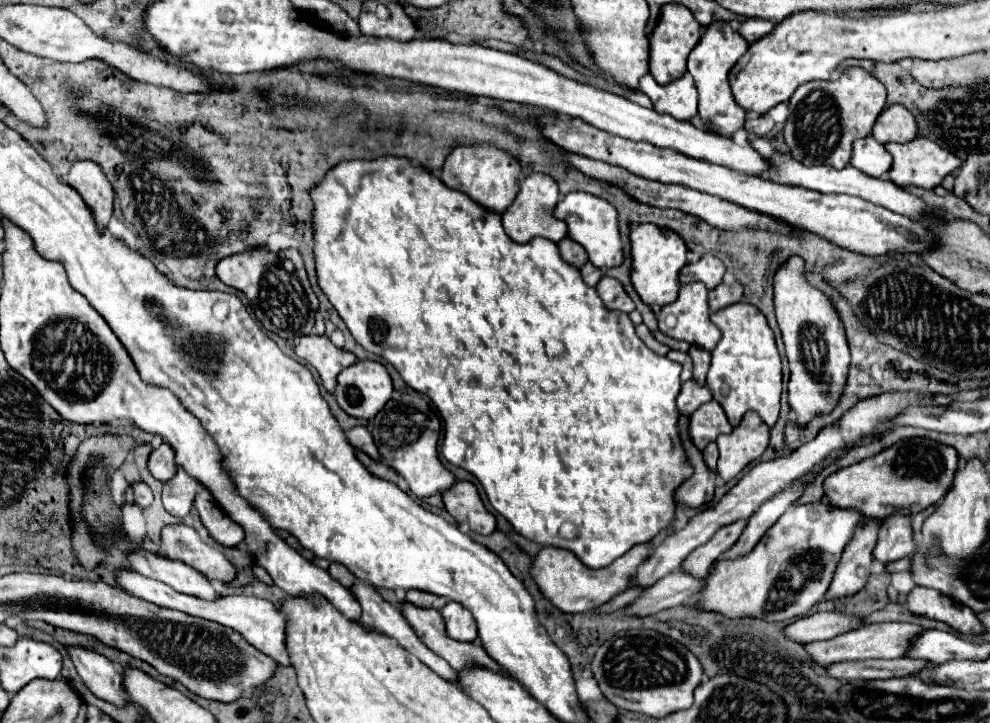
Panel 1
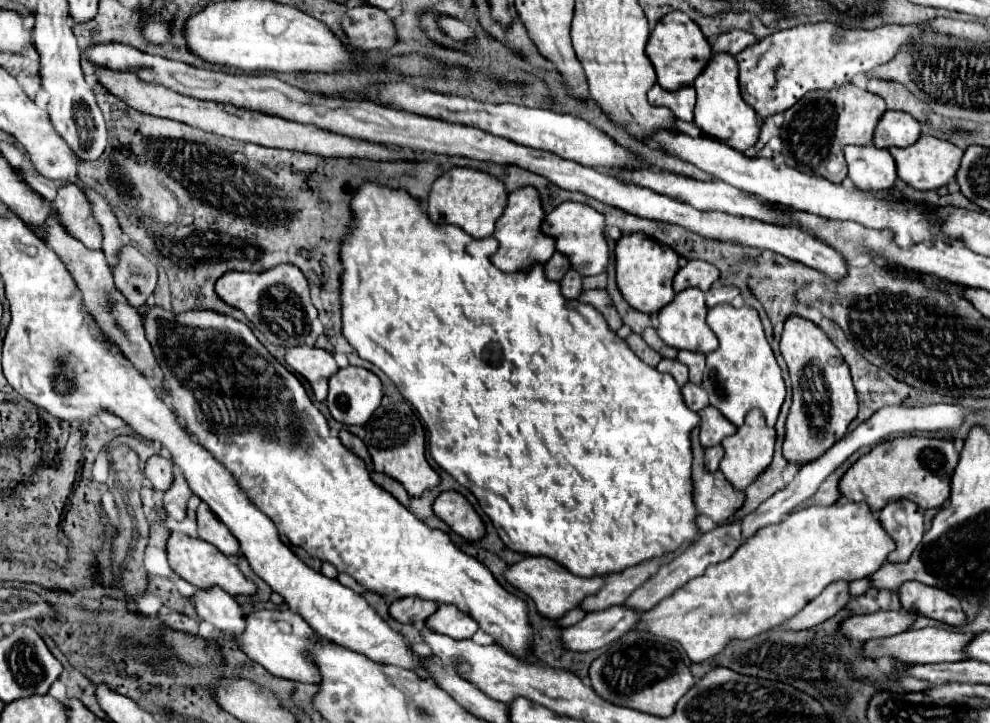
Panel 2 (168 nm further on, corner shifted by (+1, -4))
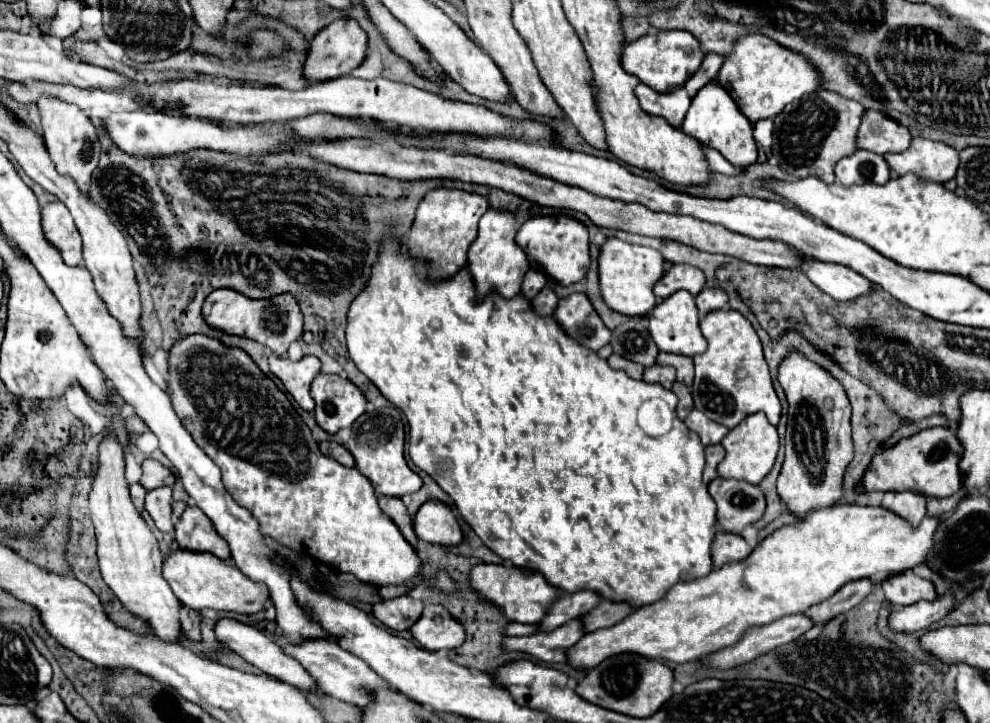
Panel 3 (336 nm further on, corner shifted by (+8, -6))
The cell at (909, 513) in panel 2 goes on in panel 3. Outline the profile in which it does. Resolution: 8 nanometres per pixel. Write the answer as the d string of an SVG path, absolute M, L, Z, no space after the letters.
M910 490L884 492L882 506L888 510L894 510L898 516L902 516L914 526L926 516L926 496L910 492Z

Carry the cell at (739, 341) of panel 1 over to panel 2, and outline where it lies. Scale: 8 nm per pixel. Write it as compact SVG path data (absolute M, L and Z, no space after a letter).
M717 304L707 314L709 328L719 338L719 348L707 354L707 368L703 376L703 388L709 392L711 406L719 408L731 424L741 426L745 414L759 408L769 426L775 426L777 414L785 398L785 384L775 354L765 338L761 320L755 308L735 308L731 304Z

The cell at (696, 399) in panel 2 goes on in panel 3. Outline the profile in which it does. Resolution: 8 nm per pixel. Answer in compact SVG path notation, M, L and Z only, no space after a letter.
M674 382L672 386L672 392L678 396L678 406L676 406L676 414L680 420L684 420L690 410L694 408L694 402L692 402L692 394L688 390L688 386L682 386L682 382Z

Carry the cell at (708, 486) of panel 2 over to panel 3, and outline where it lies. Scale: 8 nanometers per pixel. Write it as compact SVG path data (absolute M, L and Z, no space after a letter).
M716 478L708 486L710 496L718 504L718 526L722 532L740 534L746 526L764 516L766 500L758 486L746 480Z

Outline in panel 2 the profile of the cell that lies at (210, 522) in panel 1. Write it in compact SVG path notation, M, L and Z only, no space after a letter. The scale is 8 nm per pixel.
M201 502L197 508L197 528L199 538L219 548L225 556L239 554L237 538L229 532L229 528L225 528L225 524L211 512L211 508L205 502Z

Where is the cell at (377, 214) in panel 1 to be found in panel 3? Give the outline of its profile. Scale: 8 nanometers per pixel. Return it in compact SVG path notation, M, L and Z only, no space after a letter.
M386 236L366 290L350 306L346 340L350 358L358 370L370 378L382 396L406 414L410 426L410 460L440 484L440 488L454 500L462 518L500 558L510 560L514 566L540 572L550 586L564 592L594 590L606 600L626 602L632 610L662 598L662 594L674 586L682 574L706 576L714 570L710 546L716 536L716 504L708 494L708 486L702 482L706 464L704 446L700 444L698 434L678 420L676 396L658 384L632 380L626 372L612 370L606 360L596 356L596 352L586 350L568 338L552 316L538 316L532 310L530 300L520 294L512 300L490 294L484 302L476 304L474 282L466 270L460 270L454 278L440 284L420 280L414 272L412 258L402 252L400 244L396 244L392 236Z

